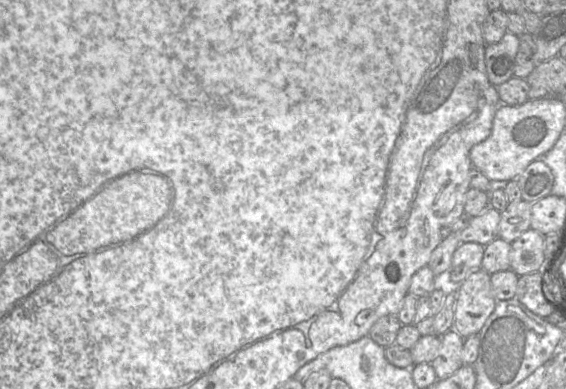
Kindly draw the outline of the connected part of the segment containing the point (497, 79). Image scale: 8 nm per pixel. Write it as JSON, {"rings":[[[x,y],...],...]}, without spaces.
{"rings":[[[508,31],[499,42],[486,45],[487,77],[493,86],[499,86],[514,76],[513,67],[519,45],[519,37]]]}

